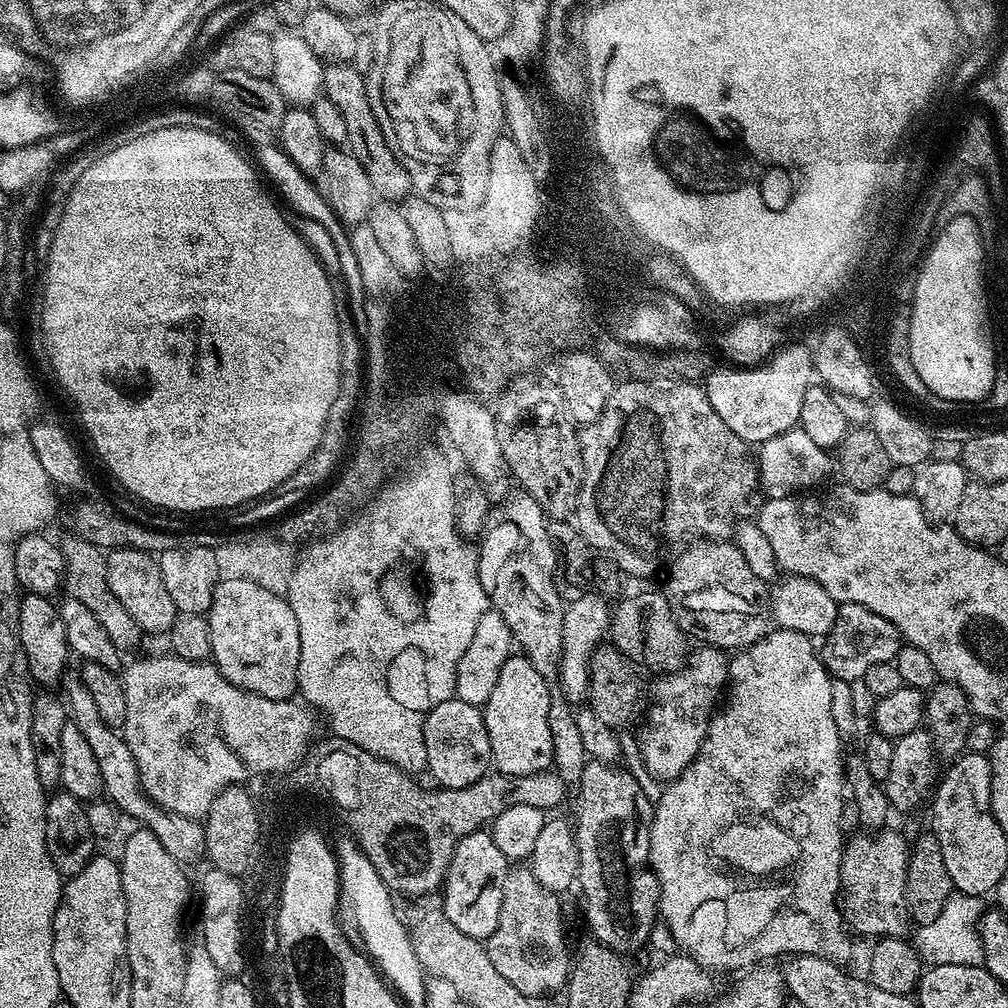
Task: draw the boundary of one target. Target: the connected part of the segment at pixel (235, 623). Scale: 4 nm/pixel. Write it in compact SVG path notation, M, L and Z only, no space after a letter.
M226 583L219 590L219 603L215 607L210 626L211 659L222 675L240 687L242 691L253 692L262 698L287 700L298 692L296 667L300 661L300 636L296 630L291 612L280 600L248 583Z

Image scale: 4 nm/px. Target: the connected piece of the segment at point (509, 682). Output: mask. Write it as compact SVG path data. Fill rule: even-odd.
M525 655L509 656L498 674L498 682L494 682L494 690L490 698L482 705L495 771L505 774L527 774L543 772L553 767L550 729L547 722L549 707L550 697L542 676L538 674Z

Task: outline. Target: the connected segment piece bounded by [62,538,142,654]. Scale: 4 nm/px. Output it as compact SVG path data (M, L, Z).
M79 538L71 539L63 541L62 544L66 584L72 587L71 595L78 602L82 602L82 606L86 606L86 610L90 610L90 614L94 614L94 618L98 618L98 622L102 622L106 634L110 634L112 644L117 650L127 654L131 648L140 648L142 643L138 622L134 622L134 618L130 618L126 606L122 606L118 602L118 598L114 598L114 590L110 590L108 562L105 553L90 542Z

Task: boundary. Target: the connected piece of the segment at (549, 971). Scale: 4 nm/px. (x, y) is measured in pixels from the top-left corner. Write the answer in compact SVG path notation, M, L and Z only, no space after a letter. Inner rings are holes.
M524 864L511 865L506 877L502 880L502 905L498 914L498 924L492 934L485 941L490 963L514 990L522 990L522 994L533 998L541 998L547 992L558 993L568 981L570 967L570 952L566 950L566 942L562 932L561 900L555 893L548 892L534 878L531 867Z

